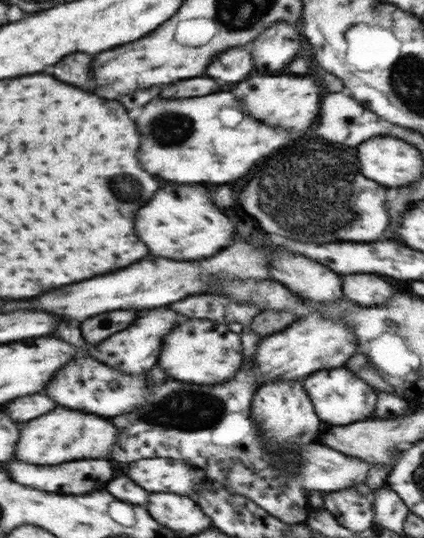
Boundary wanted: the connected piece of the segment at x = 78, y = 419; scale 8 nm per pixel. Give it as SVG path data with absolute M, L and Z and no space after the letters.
M64 407L28 421L22 427L22 443L18 443L16 461L34 463L34 465L58 465L66 461L80 459L102 459L112 451L112 445L118 441L118 429L108 419L98 415L80 413Z

